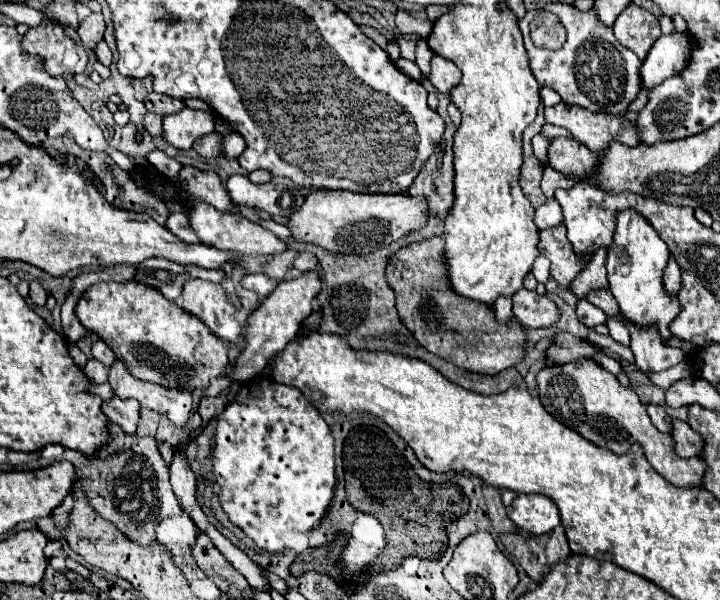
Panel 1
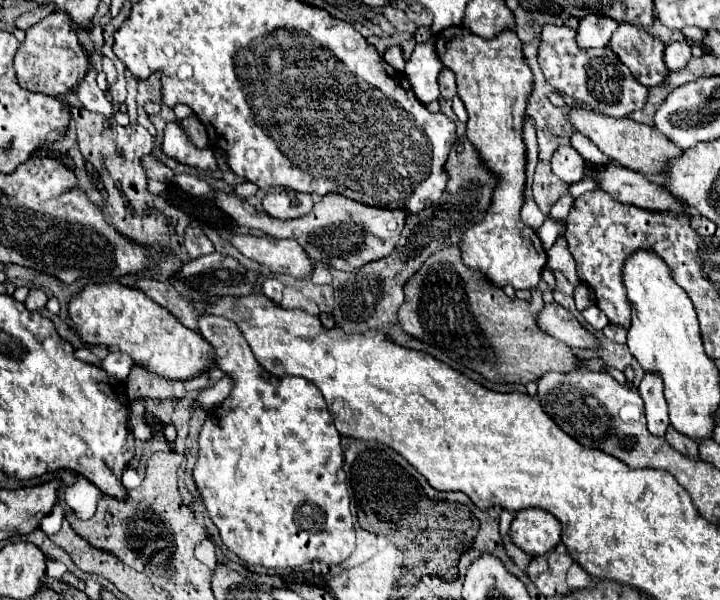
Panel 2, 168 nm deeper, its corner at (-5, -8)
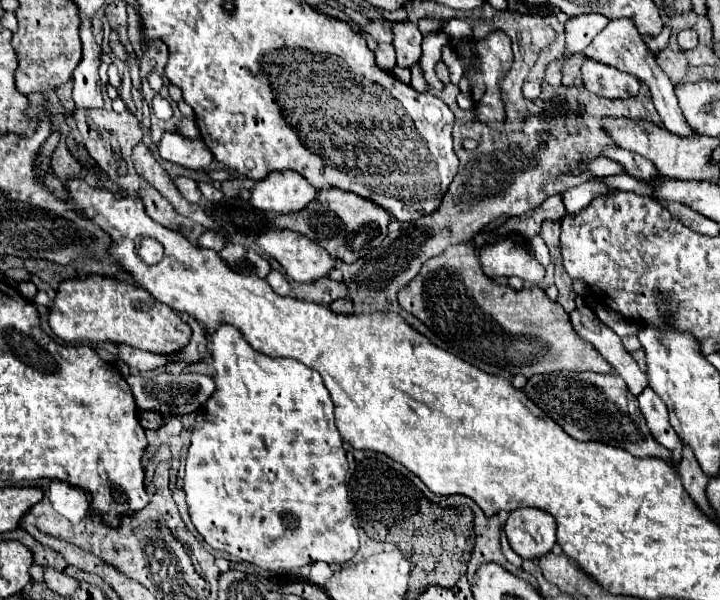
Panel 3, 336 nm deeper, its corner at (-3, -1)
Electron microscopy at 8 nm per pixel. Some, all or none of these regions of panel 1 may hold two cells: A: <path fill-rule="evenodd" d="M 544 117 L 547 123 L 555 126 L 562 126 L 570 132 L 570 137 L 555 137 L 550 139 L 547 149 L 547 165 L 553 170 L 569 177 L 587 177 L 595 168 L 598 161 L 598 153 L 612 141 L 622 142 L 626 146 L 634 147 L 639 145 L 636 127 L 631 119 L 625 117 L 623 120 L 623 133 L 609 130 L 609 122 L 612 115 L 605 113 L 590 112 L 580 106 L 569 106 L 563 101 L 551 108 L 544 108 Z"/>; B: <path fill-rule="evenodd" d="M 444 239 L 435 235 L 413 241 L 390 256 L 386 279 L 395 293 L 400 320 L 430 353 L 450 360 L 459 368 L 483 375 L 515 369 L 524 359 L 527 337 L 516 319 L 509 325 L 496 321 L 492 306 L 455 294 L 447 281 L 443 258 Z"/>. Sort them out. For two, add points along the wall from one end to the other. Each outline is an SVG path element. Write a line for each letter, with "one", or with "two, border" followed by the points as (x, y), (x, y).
A: two, border (570, 137), (580, 141), (597, 153)
B: one

